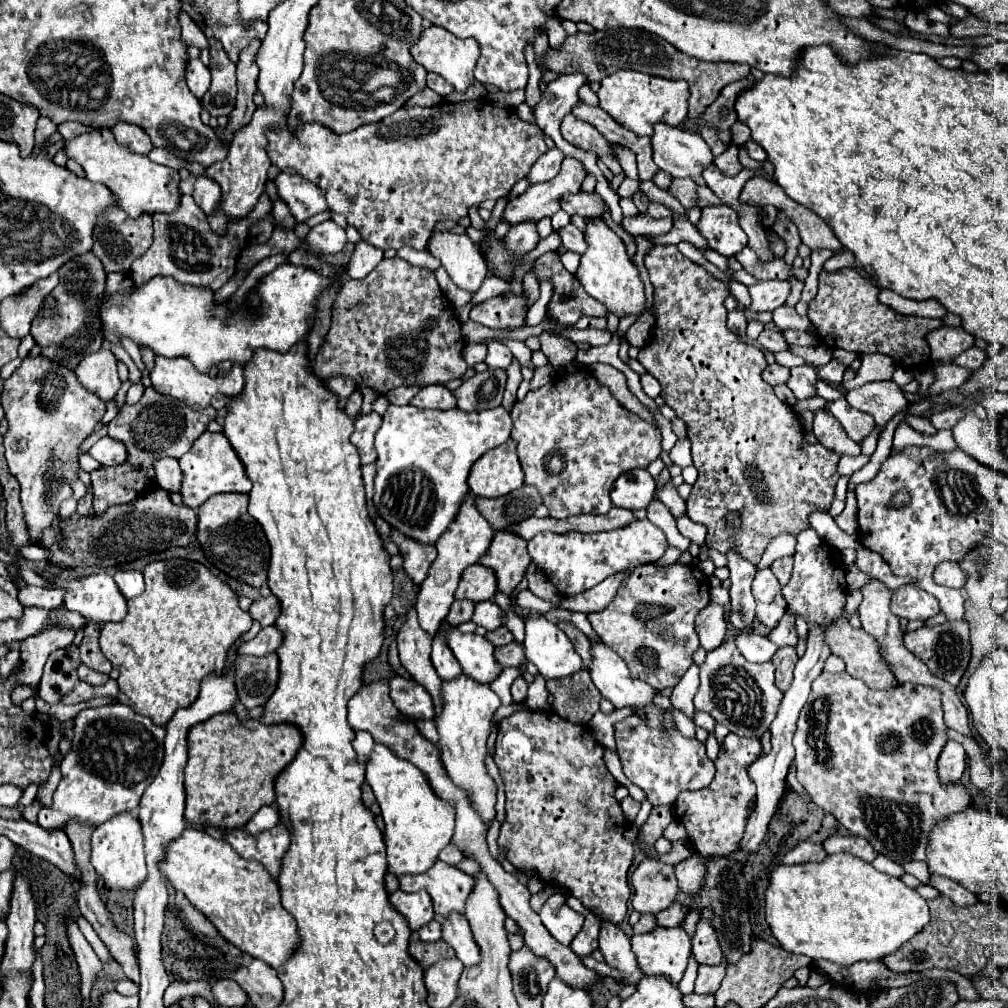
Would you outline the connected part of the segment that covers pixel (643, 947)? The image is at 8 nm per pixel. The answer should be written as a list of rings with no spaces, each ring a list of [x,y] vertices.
[[[680,926],[654,928],[648,934],[634,934],[630,942],[646,976],[666,974],[674,984],[680,982],[690,956],[690,938]]]

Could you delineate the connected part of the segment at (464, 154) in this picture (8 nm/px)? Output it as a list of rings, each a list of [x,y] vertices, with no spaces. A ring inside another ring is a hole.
[[[480,98],[480,100],[468,100],[468,102],[456,102],[456,104],[454,102],[442,102],[442,104],[432,106],[432,108],[420,108],[420,106],[410,108],[410,110],[402,108],[402,110],[394,112],[392,116],[388,116],[386,120],[382,120],[378,124],[362,124],[362,128],[356,128],[354,132],[348,132],[348,134],[342,134],[342,136],[330,132],[322,124],[306,124],[306,126],[298,128],[298,132],[290,132],[288,128],[270,132],[268,140],[270,140],[268,154],[270,154],[272,164],[276,164],[282,172],[298,174],[304,180],[310,180],[312,184],[316,184],[322,190],[324,198],[326,198],[328,210],[342,214],[348,220],[348,224],[354,226],[360,232],[360,236],[364,240],[368,240],[372,246],[376,246],[380,250],[388,250],[388,248],[396,248],[398,250],[402,246],[410,246],[414,250],[424,250],[426,242],[428,242],[428,236],[432,234],[436,222],[440,222],[440,220],[454,220],[454,222],[458,222],[460,218],[466,216],[466,212],[470,210],[470,206],[480,204],[484,200],[498,200],[498,198],[506,196],[516,182],[520,182],[522,178],[526,178],[526,174],[530,172],[532,164],[540,156],[544,156],[548,152],[548,146],[546,146],[546,140],[542,136],[542,130],[534,122],[524,122],[524,120],[520,120],[516,116],[514,110],[492,106],[484,98]]]

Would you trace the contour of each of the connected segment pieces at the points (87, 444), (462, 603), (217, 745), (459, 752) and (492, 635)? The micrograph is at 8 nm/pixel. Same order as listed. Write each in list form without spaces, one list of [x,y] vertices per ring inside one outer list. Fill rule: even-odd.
[[[104,424],[102,429],[96,433],[92,433],[82,444],[80,445],[80,451],[82,453],[87,453],[89,449],[102,437],[106,436],[108,433],[108,425]]]
[[[456,600],[456,602],[452,604],[446,620],[448,620],[450,624],[454,624],[454,626],[460,626],[460,624],[464,624],[464,622],[470,620],[470,616],[474,614],[474,606],[476,606],[476,604],[474,604],[472,600]]]
[[[222,712],[196,724],[188,734],[186,820],[216,830],[242,828],[264,804],[276,800],[274,782],[302,744],[304,736],[294,724],[266,726],[254,718],[240,720],[234,712]]]
[[[460,674],[454,680],[444,680],[440,692],[442,692],[442,712],[436,718],[436,730],[440,736],[438,748],[442,752],[442,762],[450,772],[454,784],[470,794],[474,808],[486,820],[486,824],[492,824],[496,784],[484,768],[484,756],[486,756],[486,738],[490,734],[490,718],[498,710],[500,698],[488,684],[470,680],[470,676],[466,674]]]
[[[500,626],[500,628],[494,630],[494,632],[488,632],[486,638],[488,638],[494,646],[504,646],[504,644],[510,644],[510,642],[514,640],[512,632],[510,632],[506,626]]]

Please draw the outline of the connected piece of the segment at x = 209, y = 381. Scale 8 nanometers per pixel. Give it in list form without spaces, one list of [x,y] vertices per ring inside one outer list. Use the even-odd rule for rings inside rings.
[[[156,358],[156,368],[150,372],[152,378],[152,386],[168,396],[174,396],[178,400],[182,400],[186,406],[194,408],[194,410],[204,410],[206,406],[210,406],[210,400],[216,394],[222,396],[236,396],[242,392],[244,388],[244,374],[242,368],[238,364],[234,364],[234,368],[224,376],[224,378],[210,378],[208,374],[198,372],[190,360],[186,358]]]

